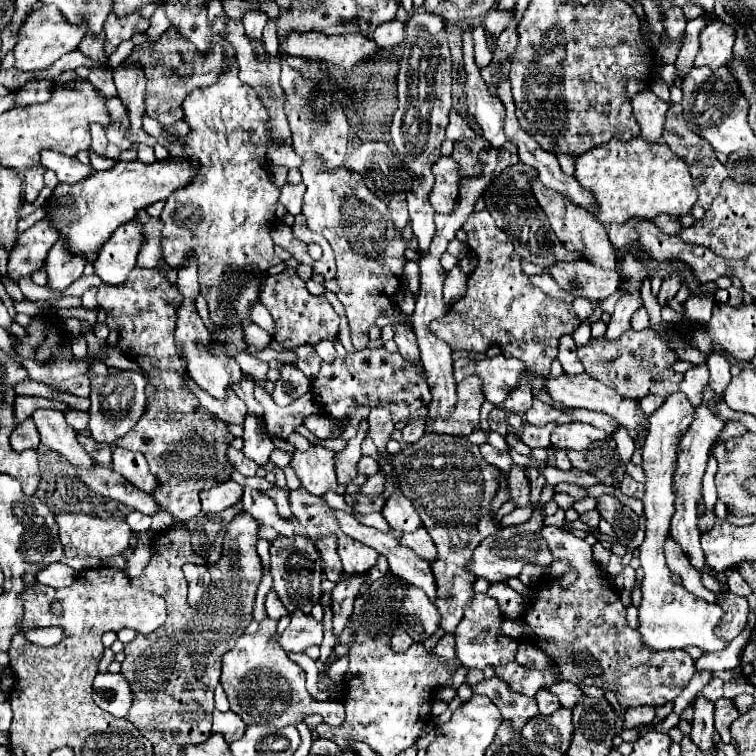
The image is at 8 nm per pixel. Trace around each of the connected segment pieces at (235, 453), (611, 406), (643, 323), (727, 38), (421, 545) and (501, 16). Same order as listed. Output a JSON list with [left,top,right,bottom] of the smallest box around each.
[[228,449,258,477],[548,373,648,431],[630,307,650,331],[694,19,736,69],[400,529,436,561],[484,9,512,37]]

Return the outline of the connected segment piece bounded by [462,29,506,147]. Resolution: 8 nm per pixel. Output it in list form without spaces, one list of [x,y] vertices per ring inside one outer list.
[[[472,29],[464,31],[462,35],[464,43],[464,71],[466,71],[466,103],[468,111],[476,119],[476,123],[482,129],[484,139],[488,139],[494,147],[502,147],[506,143],[504,135],[504,115],[506,109],[502,101],[492,95],[480,75],[480,69],[474,63],[474,39]]]

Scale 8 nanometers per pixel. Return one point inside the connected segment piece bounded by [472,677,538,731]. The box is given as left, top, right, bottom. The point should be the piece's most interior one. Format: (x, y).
(516, 708)

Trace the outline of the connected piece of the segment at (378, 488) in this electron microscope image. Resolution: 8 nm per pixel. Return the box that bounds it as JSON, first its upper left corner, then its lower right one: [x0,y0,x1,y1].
[362,473,386,495]

